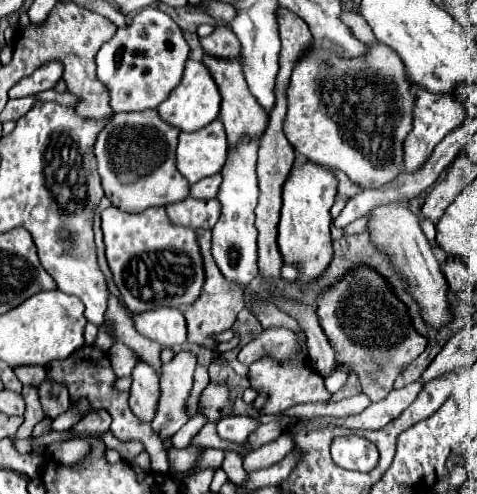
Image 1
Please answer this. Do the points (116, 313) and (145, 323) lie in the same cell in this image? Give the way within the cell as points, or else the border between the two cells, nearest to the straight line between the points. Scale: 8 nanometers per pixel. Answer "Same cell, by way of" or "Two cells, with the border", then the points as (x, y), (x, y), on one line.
Two cells, with the border (131, 314), (136, 331), (140, 333), (140, 335), (147, 337), (149, 340), (160, 343), (160, 345), (163, 345), (163, 348)

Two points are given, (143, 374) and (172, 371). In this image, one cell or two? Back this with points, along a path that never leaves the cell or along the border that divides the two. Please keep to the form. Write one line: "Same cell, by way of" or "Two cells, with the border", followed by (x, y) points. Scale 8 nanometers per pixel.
Two cells, with the border (151, 422), (153, 419), (153, 414), (156, 410), (157, 398), (159, 398), (159, 374)

